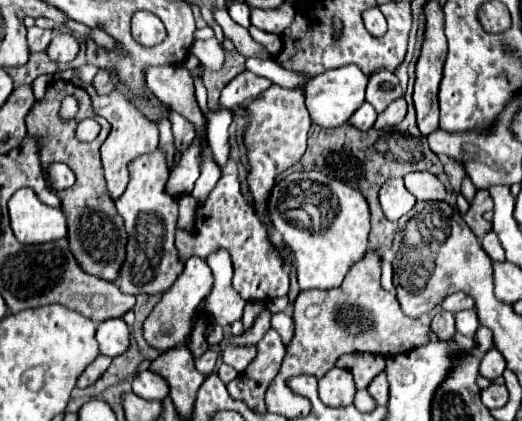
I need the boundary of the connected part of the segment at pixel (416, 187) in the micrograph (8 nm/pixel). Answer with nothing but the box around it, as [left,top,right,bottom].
[403,171,447,201]

